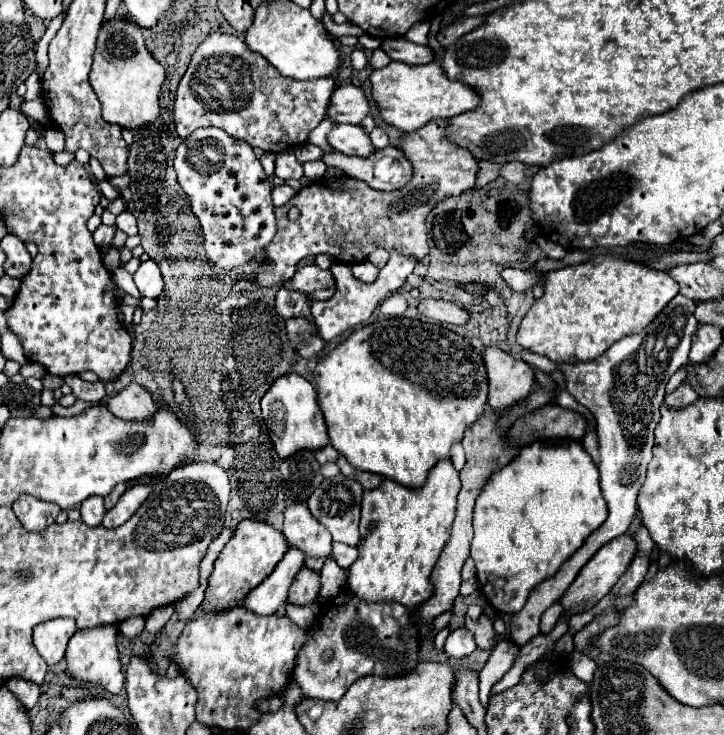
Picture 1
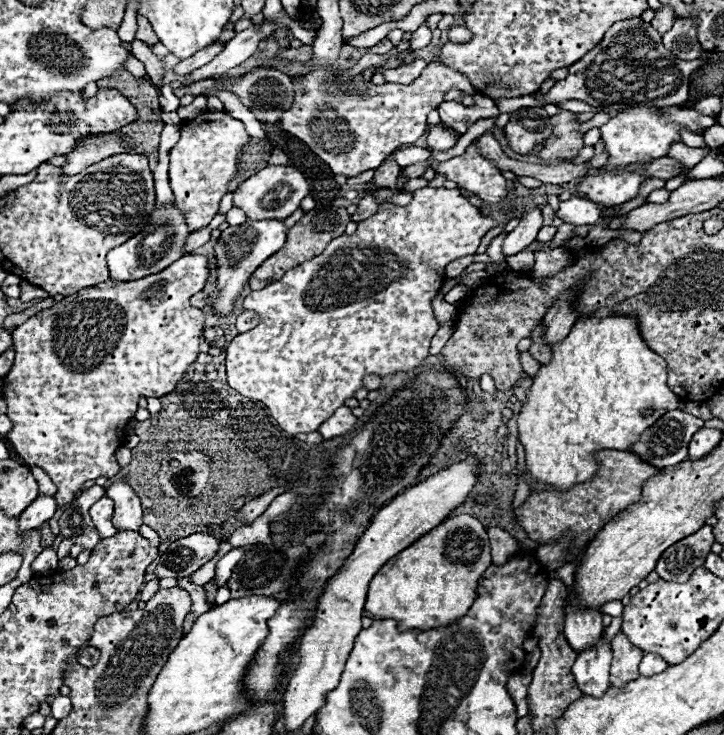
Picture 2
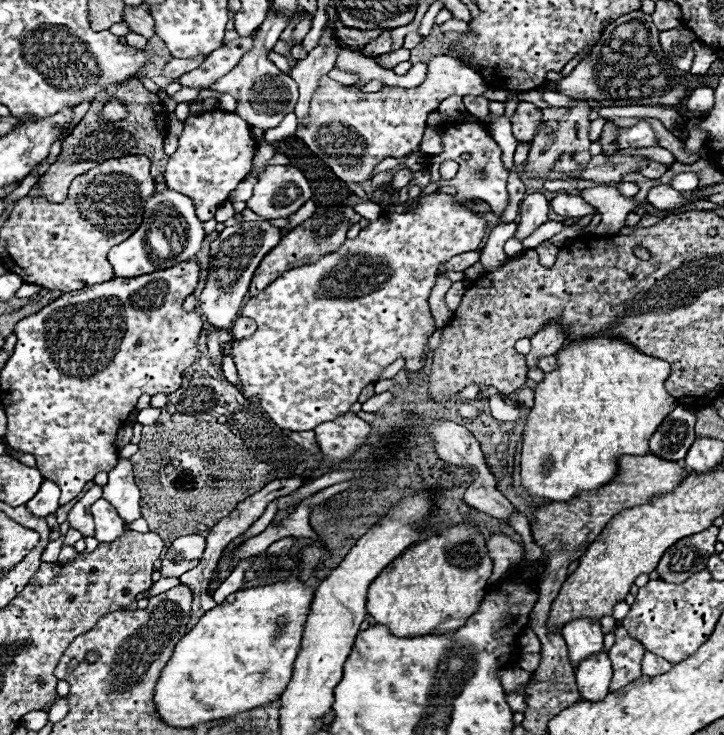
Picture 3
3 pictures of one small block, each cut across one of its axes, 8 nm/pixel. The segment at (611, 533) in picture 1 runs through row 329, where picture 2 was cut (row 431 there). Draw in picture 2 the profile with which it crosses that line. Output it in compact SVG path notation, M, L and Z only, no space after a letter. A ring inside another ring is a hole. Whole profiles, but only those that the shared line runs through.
M672 410L640 436L640 440L632 446L632 452L658 468L680 464L688 456L692 436L702 426L704 420L684 410Z

